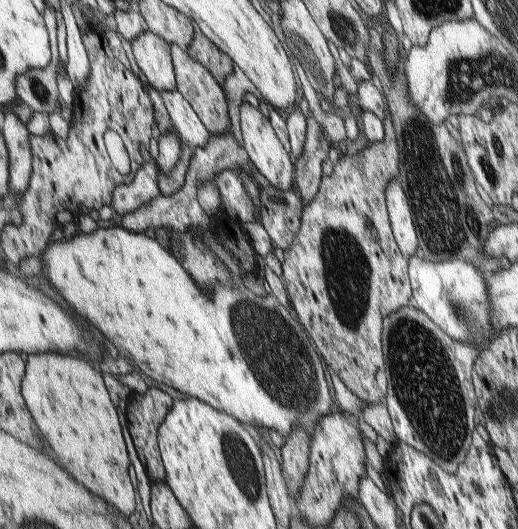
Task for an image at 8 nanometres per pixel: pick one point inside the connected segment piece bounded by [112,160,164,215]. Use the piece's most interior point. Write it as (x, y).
(131, 197)

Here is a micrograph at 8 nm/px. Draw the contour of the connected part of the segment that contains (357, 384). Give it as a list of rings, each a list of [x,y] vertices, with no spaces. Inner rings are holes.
[[[387,98],[385,101],[385,137],[381,141],[369,143],[354,156],[342,156],[333,165],[333,172],[329,176],[323,175],[316,198],[303,206],[300,230],[293,246],[283,250],[284,261],[281,263],[282,279],[286,282],[290,302],[298,318],[320,345],[319,351],[325,356],[327,365],[354,395],[367,404],[384,403],[388,392],[388,384],[383,376],[385,362],[380,350],[382,318],[392,310],[406,306],[412,296],[408,282],[408,262],[396,244],[386,204],[386,186],[390,180],[398,180],[402,170],[402,155],[398,150]]]

